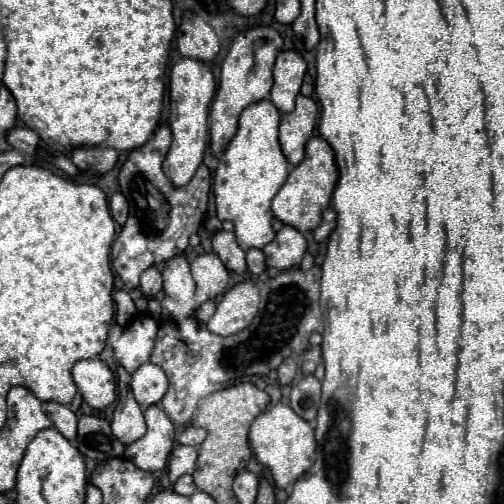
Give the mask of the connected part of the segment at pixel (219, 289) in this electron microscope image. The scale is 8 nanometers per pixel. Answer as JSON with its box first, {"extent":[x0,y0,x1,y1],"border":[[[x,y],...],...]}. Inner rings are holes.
{"extent":[191,252,229,304],"border":[[[215,252],[201,254],[191,262],[191,274],[197,284],[195,300],[201,304],[205,300],[217,298],[225,292],[229,282],[229,272],[221,258],[217,258]]]}

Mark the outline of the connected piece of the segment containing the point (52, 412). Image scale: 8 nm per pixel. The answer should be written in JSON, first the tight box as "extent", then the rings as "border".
{"extent":[45,402,78,440],"border":[[[47,402],[45,412],[49,420],[55,424],[55,428],[67,438],[73,440],[77,436],[78,418],[69,410],[69,406],[63,406],[59,402]]]}

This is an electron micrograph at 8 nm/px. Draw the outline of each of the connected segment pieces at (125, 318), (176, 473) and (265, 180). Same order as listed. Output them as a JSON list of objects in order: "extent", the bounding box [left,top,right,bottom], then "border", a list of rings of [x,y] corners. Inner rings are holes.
[{"extent":[113,289,138,327],"border":[[[116,289],[113,292],[113,299],[116,302],[116,321],[122,327],[128,326],[132,317],[138,313],[134,301],[129,293],[124,290]]]},{"extent":[169,446,197,482],"border":[[[175,446],[169,458],[169,480],[175,482],[183,474],[193,474],[197,464],[197,448],[193,446]]]},{"extent":[215,100,289,250],"border":[[[261,100],[247,106],[239,116],[239,128],[229,146],[225,148],[223,158],[215,170],[215,204],[219,220],[231,220],[235,226],[237,244],[243,250],[263,248],[275,238],[275,230],[271,226],[273,212],[271,200],[285,184],[289,174],[287,160],[277,142],[279,128],[279,110],[271,100]]]}]

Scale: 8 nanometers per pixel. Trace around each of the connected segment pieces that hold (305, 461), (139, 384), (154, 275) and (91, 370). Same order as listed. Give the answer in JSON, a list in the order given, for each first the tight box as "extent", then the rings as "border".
[{"extent":[249,404,315,488],"border":[[[275,404],[261,412],[249,430],[249,442],[257,460],[271,470],[277,488],[293,484],[315,462],[315,432],[311,424],[297,416],[287,404]]]},{"extent":[131,364,167,408],"border":[[[143,364],[133,372],[131,390],[135,394],[135,400],[147,408],[151,404],[159,404],[163,394],[167,392],[167,376],[161,366],[157,364]]]},{"extent":[141,266,163,298],"border":[[[151,266],[149,270],[145,270],[145,272],[141,274],[141,292],[143,292],[147,298],[155,296],[161,288],[163,288],[163,280],[161,280],[161,272],[159,272],[157,268]]]},{"extent":[73,358,117,410],"border":[[[99,358],[79,360],[73,366],[73,380],[83,400],[95,410],[103,410],[117,398],[115,375]]]}]

